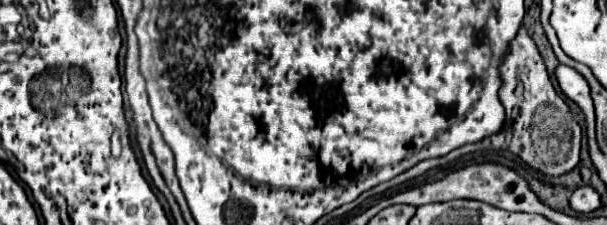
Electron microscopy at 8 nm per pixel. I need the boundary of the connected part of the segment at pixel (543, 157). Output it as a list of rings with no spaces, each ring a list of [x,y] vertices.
[[[523,26],[511,44],[511,52],[503,58],[501,78],[503,78],[503,88],[499,92],[499,98],[501,98],[501,104],[505,106],[505,112],[509,114],[509,110],[513,110],[513,108],[517,108],[521,112],[521,116],[517,116],[517,120],[513,120],[513,126],[511,126],[513,138],[509,140],[507,146],[505,146],[505,132],[501,132],[501,134],[485,138],[481,142],[466,144],[443,157],[421,161],[395,178],[399,178],[399,182],[402,184],[424,174],[429,169],[443,168],[467,153],[484,150],[509,150],[515,156],[519,156],[527,166],[531,166],[533,170],[537,170],[545,176],[563,176],[563,174],[571,172],[579,164],[581,128],[573,120],[573,114],[571,114],[569,106],[565,104],[565,100],[555,92],[555,88],[549,80],[547,68],[543,64],[543,58],[539,54],[539,50],[535,48],[535,44],[529,40],[529,34]]]

